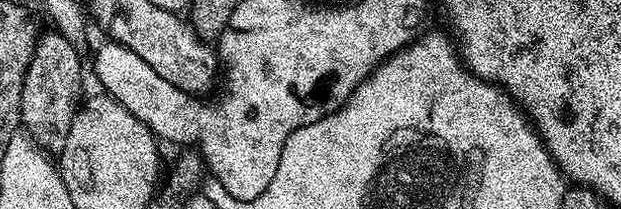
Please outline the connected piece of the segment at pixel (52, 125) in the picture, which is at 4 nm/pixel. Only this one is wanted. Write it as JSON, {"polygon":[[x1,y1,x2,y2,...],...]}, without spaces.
{"polygon":[[57,31,39,34,22,87,20,119,23,128,35,139,36,144,52,155,59,155,64,150,70,123,74,123,82,101,80,84,84,81,84,73,80,70,80,63,82,56,62,34]]}

